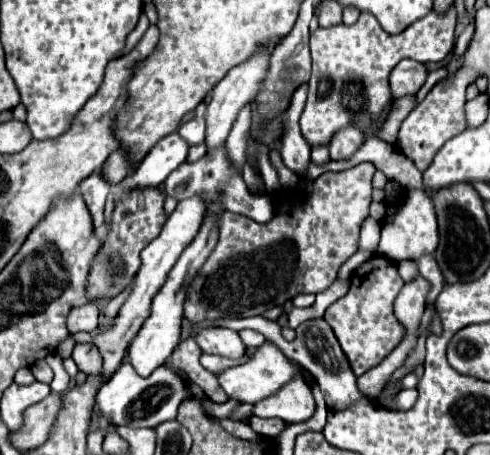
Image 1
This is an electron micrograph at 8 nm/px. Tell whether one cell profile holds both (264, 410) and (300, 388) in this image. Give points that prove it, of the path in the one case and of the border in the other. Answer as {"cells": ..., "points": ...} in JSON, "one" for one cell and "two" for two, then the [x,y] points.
{"cells":"one","points":[[287,390]]}

